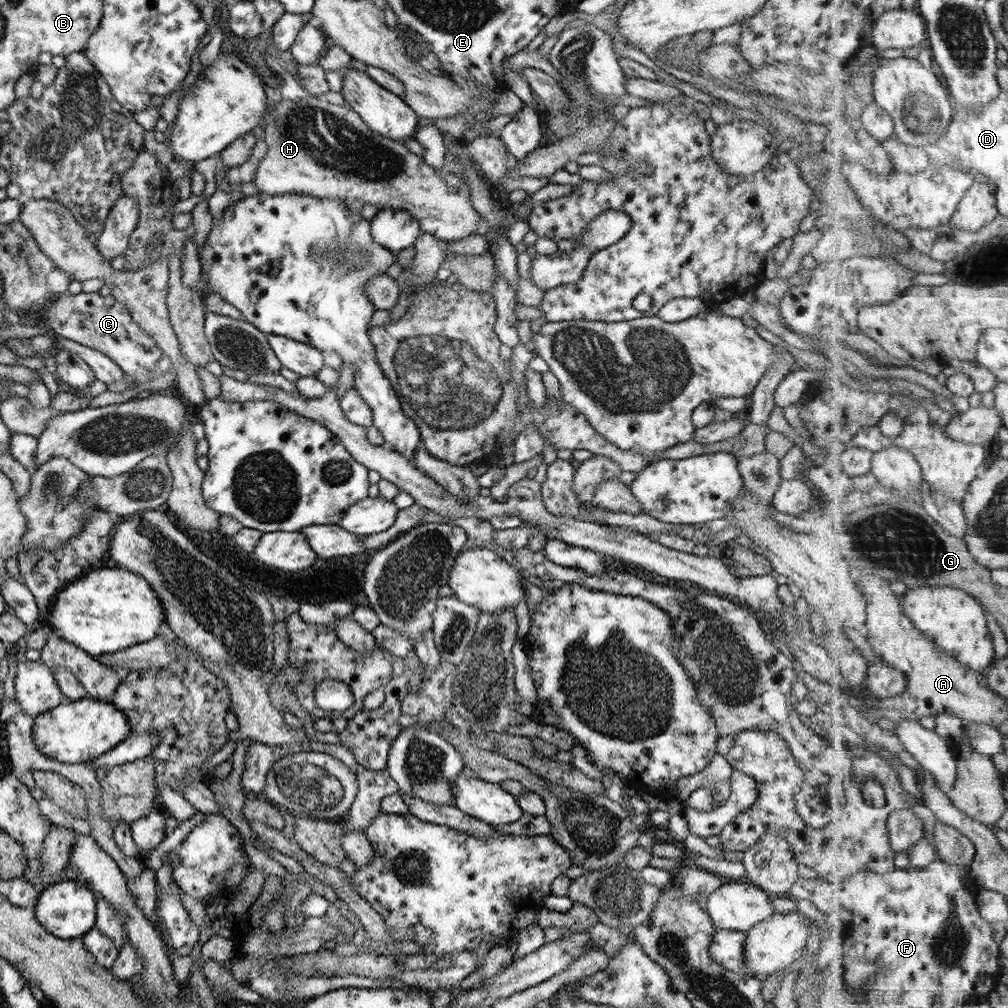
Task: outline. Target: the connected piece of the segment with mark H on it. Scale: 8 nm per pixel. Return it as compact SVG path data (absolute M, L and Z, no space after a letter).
M306 96L299 100L280 100L271 102L264 114L260 126L265 156L259 160L253 185L259 192L271 195L299 194L311 195L313 198L339 200L351 204L360 200L362 206L372 205L377 211L383 208L403 210L411 214L421 233L429 233L438 240L458 241L473 235L479 225L479 215L470 206L469 189L458 176L443 171L435 173L419 156L411 154L404 144L389 140L370 131L359 115L346 105L329 104L322 97Z

